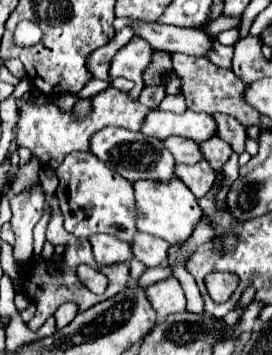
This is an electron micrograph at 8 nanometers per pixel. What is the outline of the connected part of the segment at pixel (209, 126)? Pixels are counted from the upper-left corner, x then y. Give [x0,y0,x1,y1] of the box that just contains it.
[141,110,217,144]

